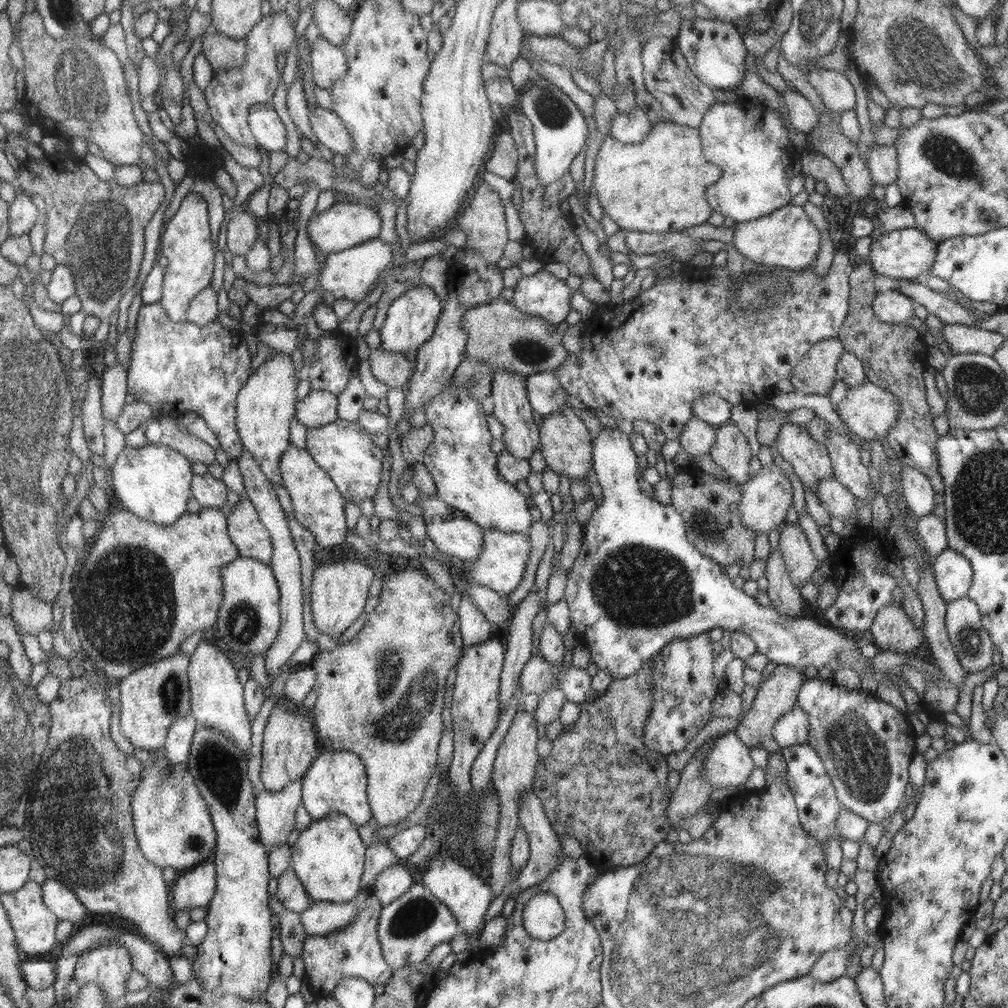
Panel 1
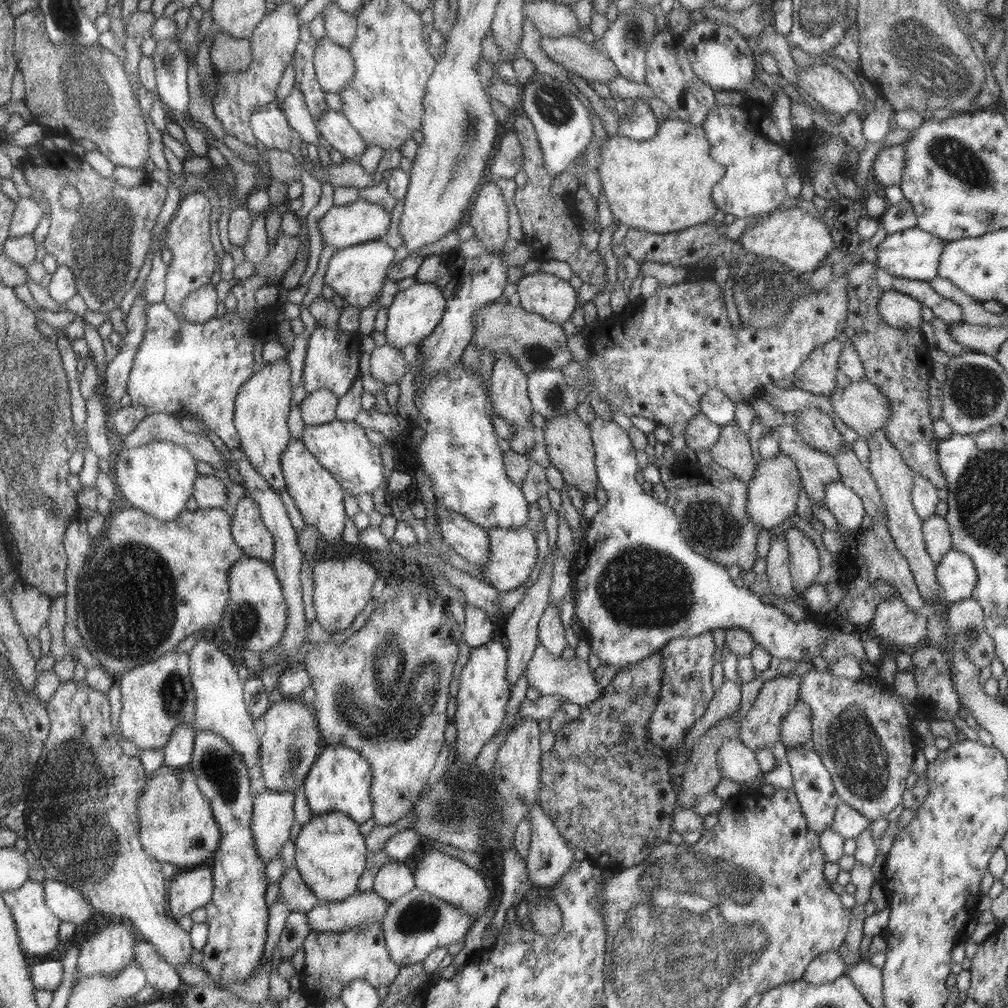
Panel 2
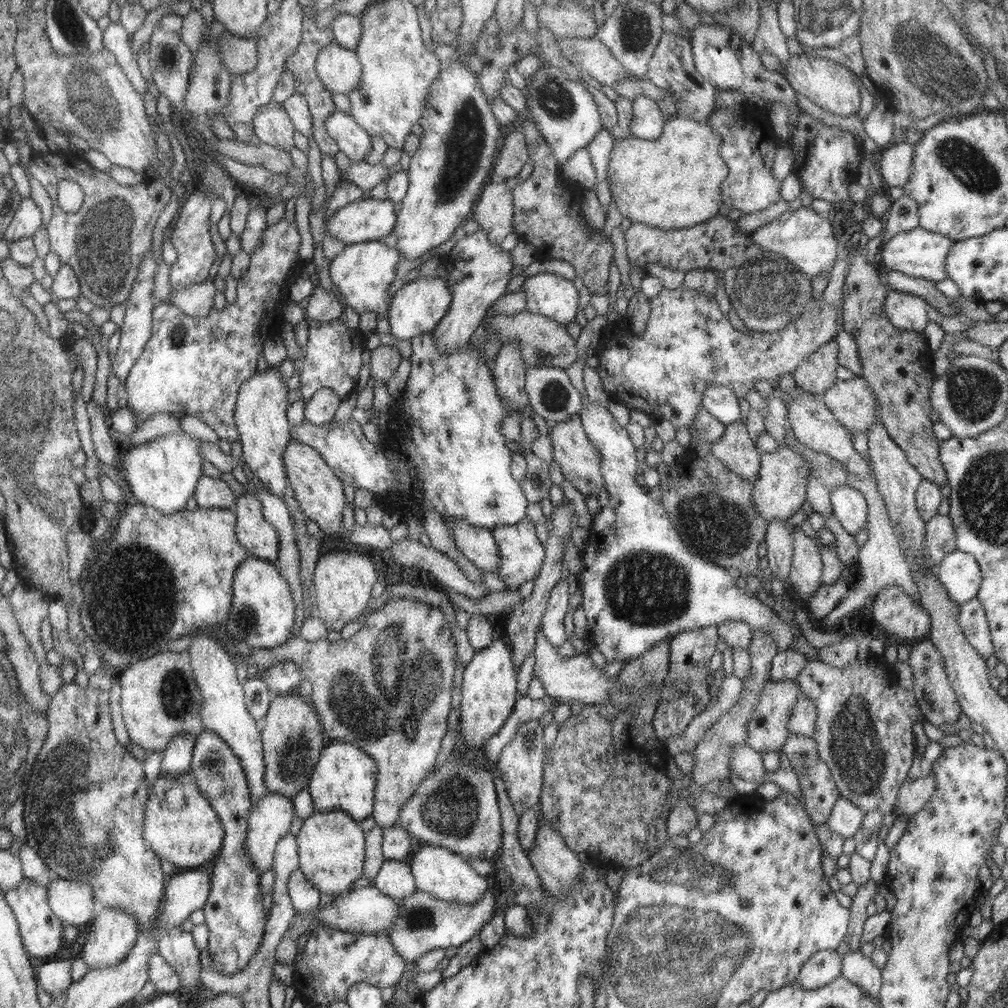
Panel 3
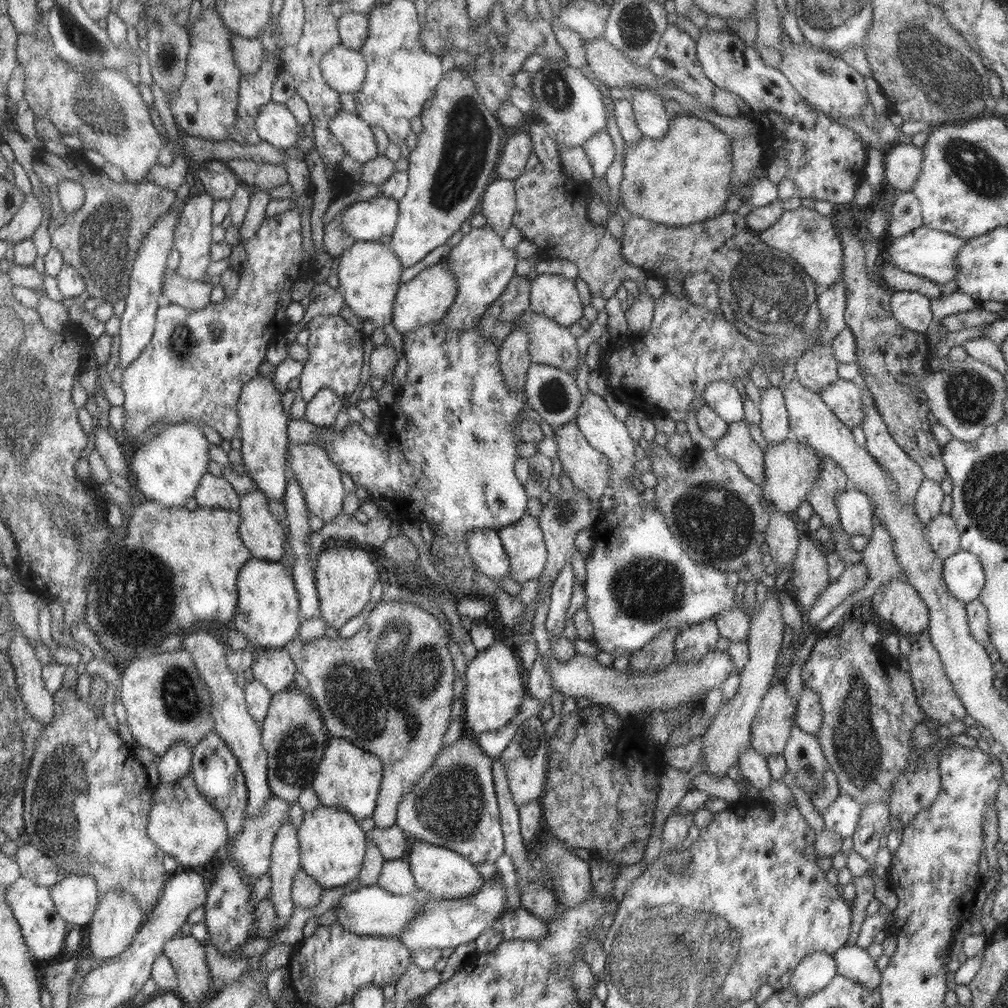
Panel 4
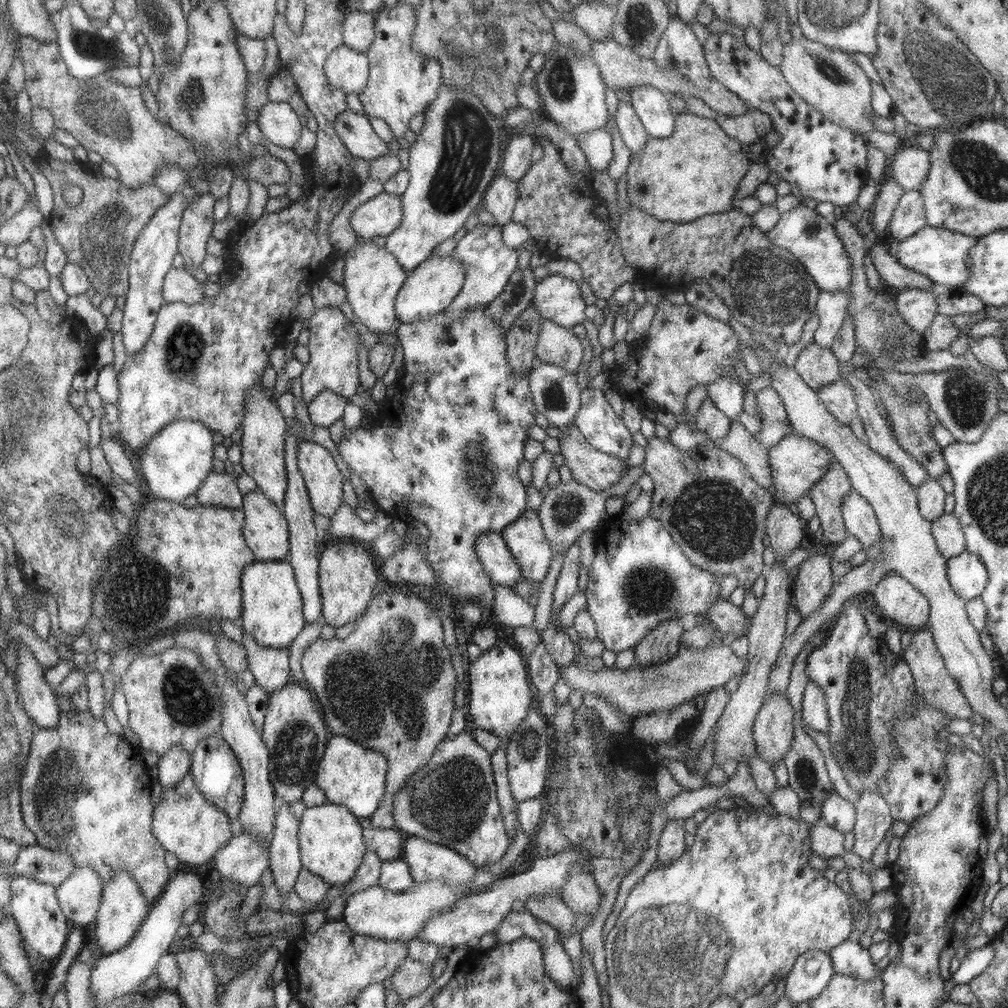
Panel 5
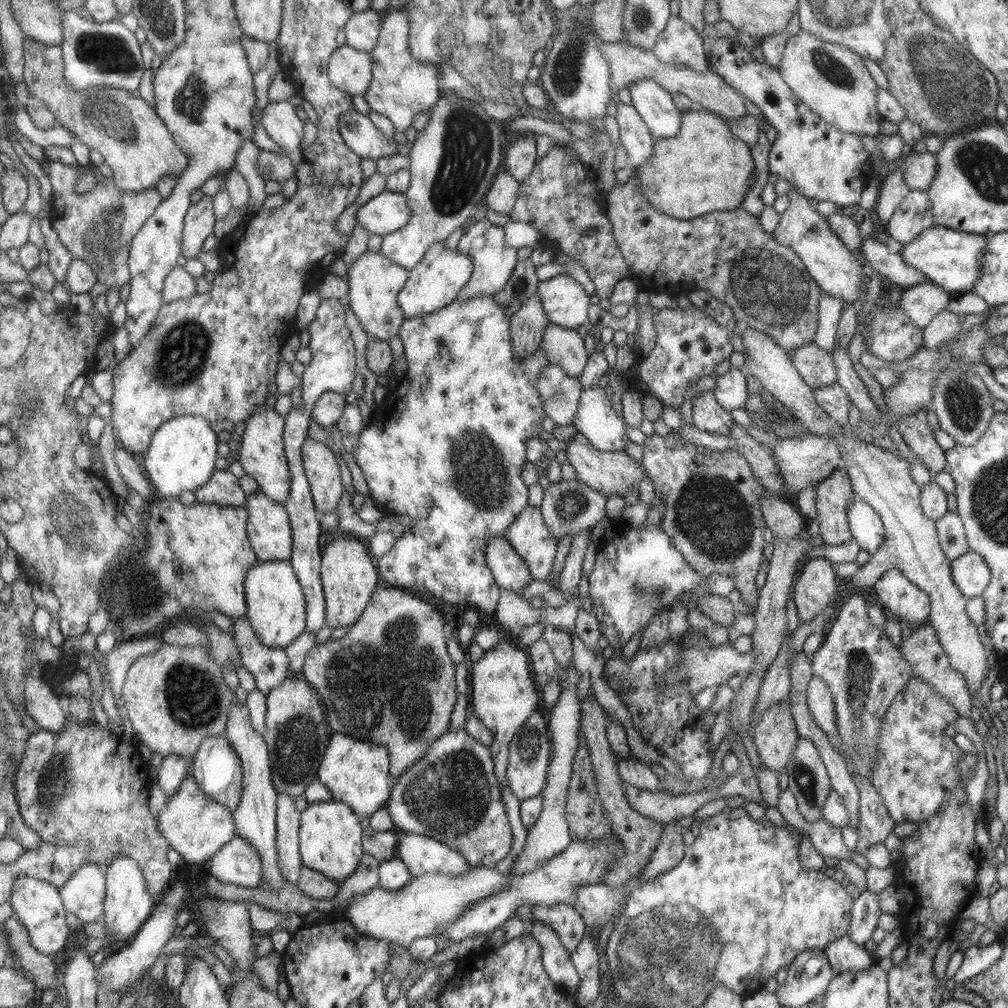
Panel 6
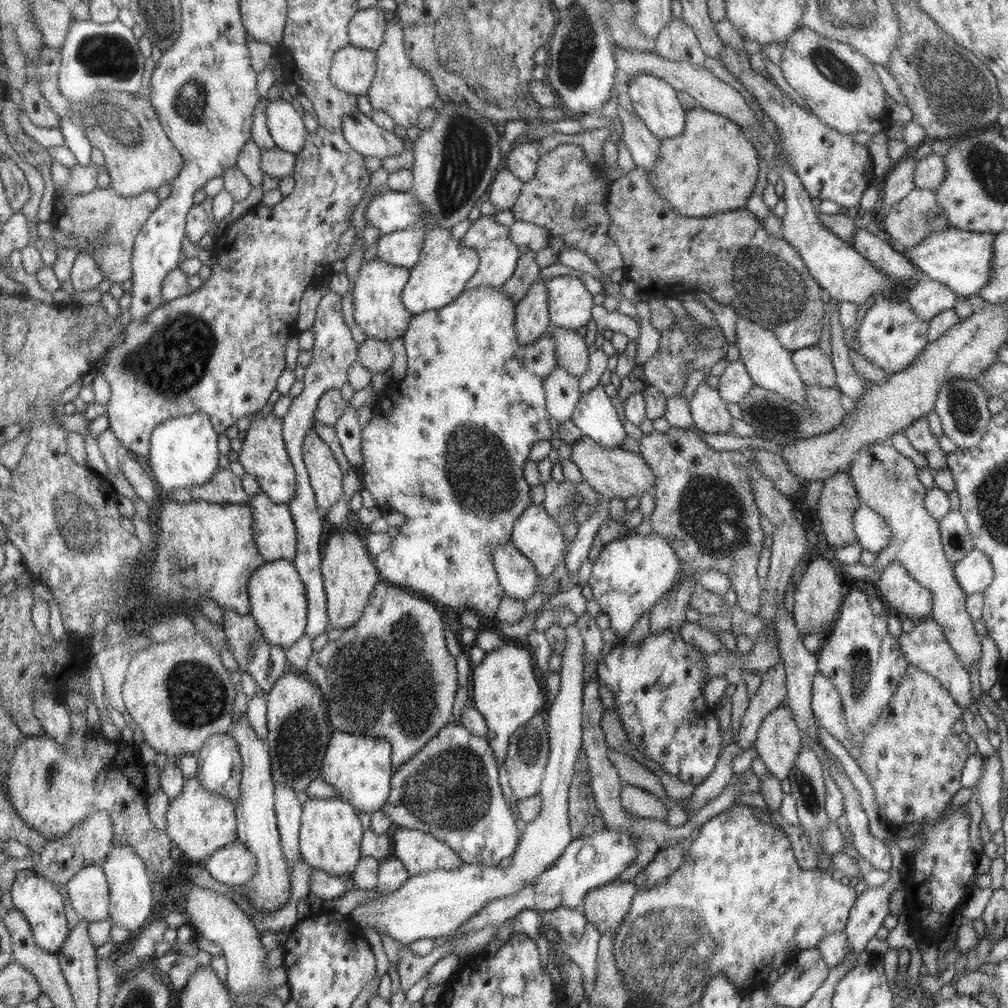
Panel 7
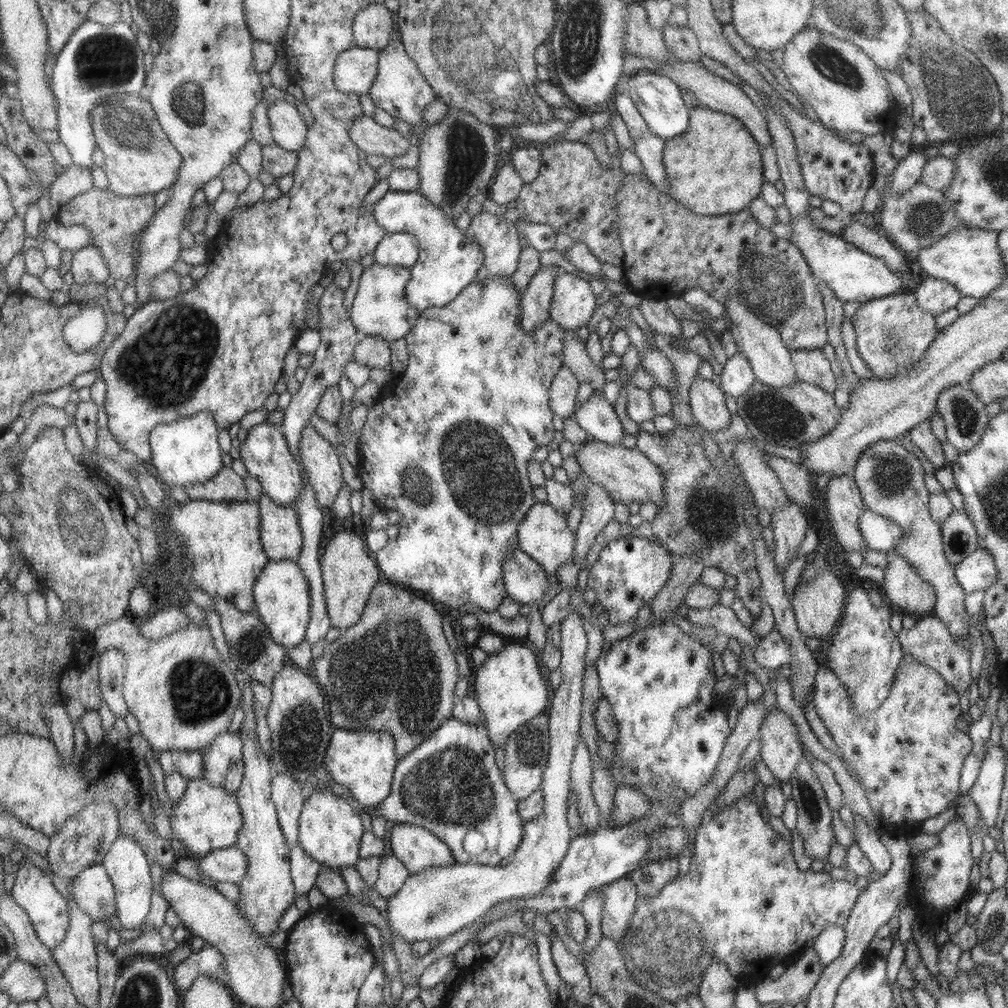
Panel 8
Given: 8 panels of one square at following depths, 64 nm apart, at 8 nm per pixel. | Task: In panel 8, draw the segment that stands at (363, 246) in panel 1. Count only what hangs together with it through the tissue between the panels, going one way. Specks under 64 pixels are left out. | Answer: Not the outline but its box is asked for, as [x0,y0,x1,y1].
[349,264,420,341]

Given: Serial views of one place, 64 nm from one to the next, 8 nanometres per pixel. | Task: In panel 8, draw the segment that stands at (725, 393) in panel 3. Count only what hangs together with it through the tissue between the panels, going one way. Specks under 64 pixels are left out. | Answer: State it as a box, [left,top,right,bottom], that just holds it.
[721,351,755,398]

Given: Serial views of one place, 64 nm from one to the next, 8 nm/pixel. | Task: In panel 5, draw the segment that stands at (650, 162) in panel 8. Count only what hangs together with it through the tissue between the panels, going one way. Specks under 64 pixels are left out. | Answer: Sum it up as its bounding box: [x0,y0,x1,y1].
[616,101,648,157]

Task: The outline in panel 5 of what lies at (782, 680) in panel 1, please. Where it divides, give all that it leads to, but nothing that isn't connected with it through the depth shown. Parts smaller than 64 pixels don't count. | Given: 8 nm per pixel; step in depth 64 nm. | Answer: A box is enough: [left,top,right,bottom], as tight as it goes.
[753,693,794,765]

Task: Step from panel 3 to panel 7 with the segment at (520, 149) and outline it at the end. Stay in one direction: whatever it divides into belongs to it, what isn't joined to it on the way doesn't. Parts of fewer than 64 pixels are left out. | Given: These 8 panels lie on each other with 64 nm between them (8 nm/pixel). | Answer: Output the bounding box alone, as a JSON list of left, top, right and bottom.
[507,140,542,183]

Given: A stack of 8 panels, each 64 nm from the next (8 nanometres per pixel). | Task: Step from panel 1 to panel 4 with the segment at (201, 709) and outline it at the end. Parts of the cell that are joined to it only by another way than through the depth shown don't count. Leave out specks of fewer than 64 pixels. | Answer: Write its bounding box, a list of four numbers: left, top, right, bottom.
[182,631,273,817]

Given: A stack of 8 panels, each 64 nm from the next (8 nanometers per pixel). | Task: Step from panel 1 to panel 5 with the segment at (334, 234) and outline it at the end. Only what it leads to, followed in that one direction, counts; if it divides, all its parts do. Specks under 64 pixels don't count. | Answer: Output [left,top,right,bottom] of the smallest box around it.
[350,192,402,241]

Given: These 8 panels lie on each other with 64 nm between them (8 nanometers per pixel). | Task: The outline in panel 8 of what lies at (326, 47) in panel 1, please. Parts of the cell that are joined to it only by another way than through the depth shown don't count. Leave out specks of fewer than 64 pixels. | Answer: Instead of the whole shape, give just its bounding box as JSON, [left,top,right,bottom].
[334,47,380,94]

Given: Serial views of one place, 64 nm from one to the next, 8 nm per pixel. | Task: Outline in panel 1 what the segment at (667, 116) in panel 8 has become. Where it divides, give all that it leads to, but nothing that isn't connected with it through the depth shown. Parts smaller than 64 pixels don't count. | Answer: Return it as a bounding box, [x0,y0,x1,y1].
[608,106,654,144]

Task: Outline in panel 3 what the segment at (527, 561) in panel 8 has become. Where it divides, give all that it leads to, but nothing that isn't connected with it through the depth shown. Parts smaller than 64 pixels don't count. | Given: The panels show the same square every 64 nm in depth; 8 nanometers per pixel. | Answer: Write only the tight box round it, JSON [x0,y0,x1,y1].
[449,522,499,572]

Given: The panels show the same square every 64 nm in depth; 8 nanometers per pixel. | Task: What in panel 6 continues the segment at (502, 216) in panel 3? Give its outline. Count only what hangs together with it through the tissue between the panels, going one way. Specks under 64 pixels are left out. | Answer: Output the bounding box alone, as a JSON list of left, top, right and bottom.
[484,172,520,215]

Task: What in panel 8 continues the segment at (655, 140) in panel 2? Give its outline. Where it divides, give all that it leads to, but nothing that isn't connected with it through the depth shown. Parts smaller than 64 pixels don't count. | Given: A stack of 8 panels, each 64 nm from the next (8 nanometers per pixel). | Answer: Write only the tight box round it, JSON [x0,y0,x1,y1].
[662,106,763,216]

